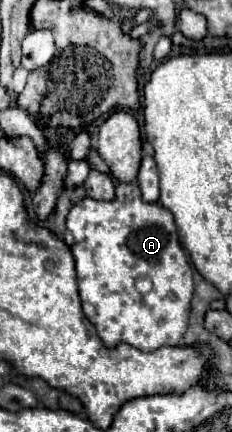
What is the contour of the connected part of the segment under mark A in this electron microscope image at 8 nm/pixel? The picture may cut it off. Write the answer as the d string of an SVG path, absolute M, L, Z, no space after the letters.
M116 182L116 198L112 202L98 202L92 198L84 198L68 212L66 224L68 232L74 236L72 256L76 264L82 308L86 318L96 326L104 346L114 348L124 342L142 352L152 352L162 346L180 346L188 326L194 286L192 286L192 268L178 242L174 216L170 214L170 210L166 210L162 204L156 202L154 204L144 202L136 182L130 184Z

